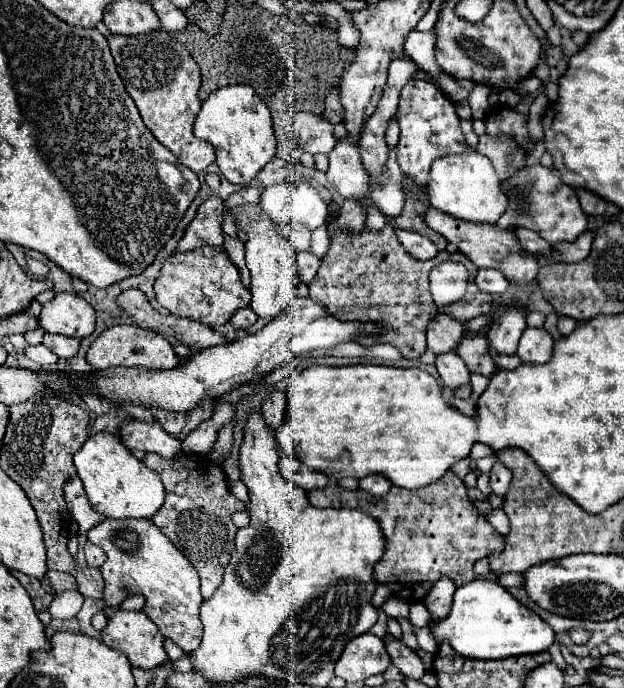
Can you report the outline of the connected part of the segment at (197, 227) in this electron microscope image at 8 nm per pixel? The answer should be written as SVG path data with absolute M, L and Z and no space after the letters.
M217 197L207 199L197 209L195 219L185 229L185 235L179 241L177 251L193 251L203 245L221 247L223 245L223 231L221 231L223 211L225 211L225 207L223 207L221 199L217 199Z

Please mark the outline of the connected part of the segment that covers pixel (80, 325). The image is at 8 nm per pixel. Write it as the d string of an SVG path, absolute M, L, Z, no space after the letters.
M57 293L43 305L39 325L47 333L83 339L95 329L95 309L77 293Z

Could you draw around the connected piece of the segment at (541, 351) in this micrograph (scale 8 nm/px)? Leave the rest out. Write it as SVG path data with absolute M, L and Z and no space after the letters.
M527 327L521 335L517 355L523 363L547 363L553 355L553 339L545 329Z

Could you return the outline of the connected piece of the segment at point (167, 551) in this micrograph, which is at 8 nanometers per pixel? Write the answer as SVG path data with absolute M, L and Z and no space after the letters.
M105 519L87 533L87 539L107 553L107 561L101 567L101 575L105 579L105 605L117 607L125 599L125 593L145 595L147 603L143 611L159 627L159 631L167 639L175 641L183 651L195 651L195 647L199 647L199 635L203 635L203 625L199 623L199 607L203 603L199 593L199 575L191 563L175 549L175 545L149 519Z

